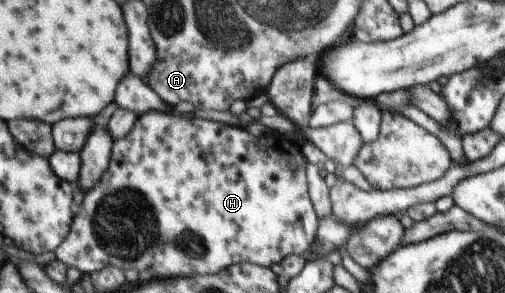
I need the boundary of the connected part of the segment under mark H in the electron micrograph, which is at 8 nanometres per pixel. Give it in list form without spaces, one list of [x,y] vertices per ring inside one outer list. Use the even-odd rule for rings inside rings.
[[[150,111],[139,116],[134,129],[127,138],[116,139],[112,146],[112,163],[101,181],[91,191],[84,193],[81,205],[78,205],[77,215],[71,223],[69,239],[54,251],[57,258],[65,261],[69,267],[75,267],[82,275],[91,275],[94,271],[103,269],[105,265],[111,265],[113,257],[119,259],[135,259],[147,249],[147,234],[151,237],[149,245],[155,245],[157,241],[167,241],[169,245],[181,249],[185,255],[193,259],[193,273],[201,275],[216,274],[227,269],[233,264],[249,262],[263,267],[271,267],[284,261],[289,255],[304,256],[309,252],[309,247],[316,241],[316,233],[319,229],[319,219],[313,203],[311,203],[308,181],[306,178],[306,167],[308,161],[301,152],[301,147],[290,135],[282,135],[275,131],[268,131],[261,137],[253,137],[245,128],[235,127],[214,120],[195,117],[181,117],[173,113],[161,113],[161,111]]]

